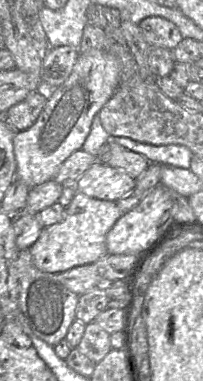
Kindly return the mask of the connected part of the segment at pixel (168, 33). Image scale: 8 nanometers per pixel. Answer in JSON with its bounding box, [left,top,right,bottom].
[139,17,183,50]

